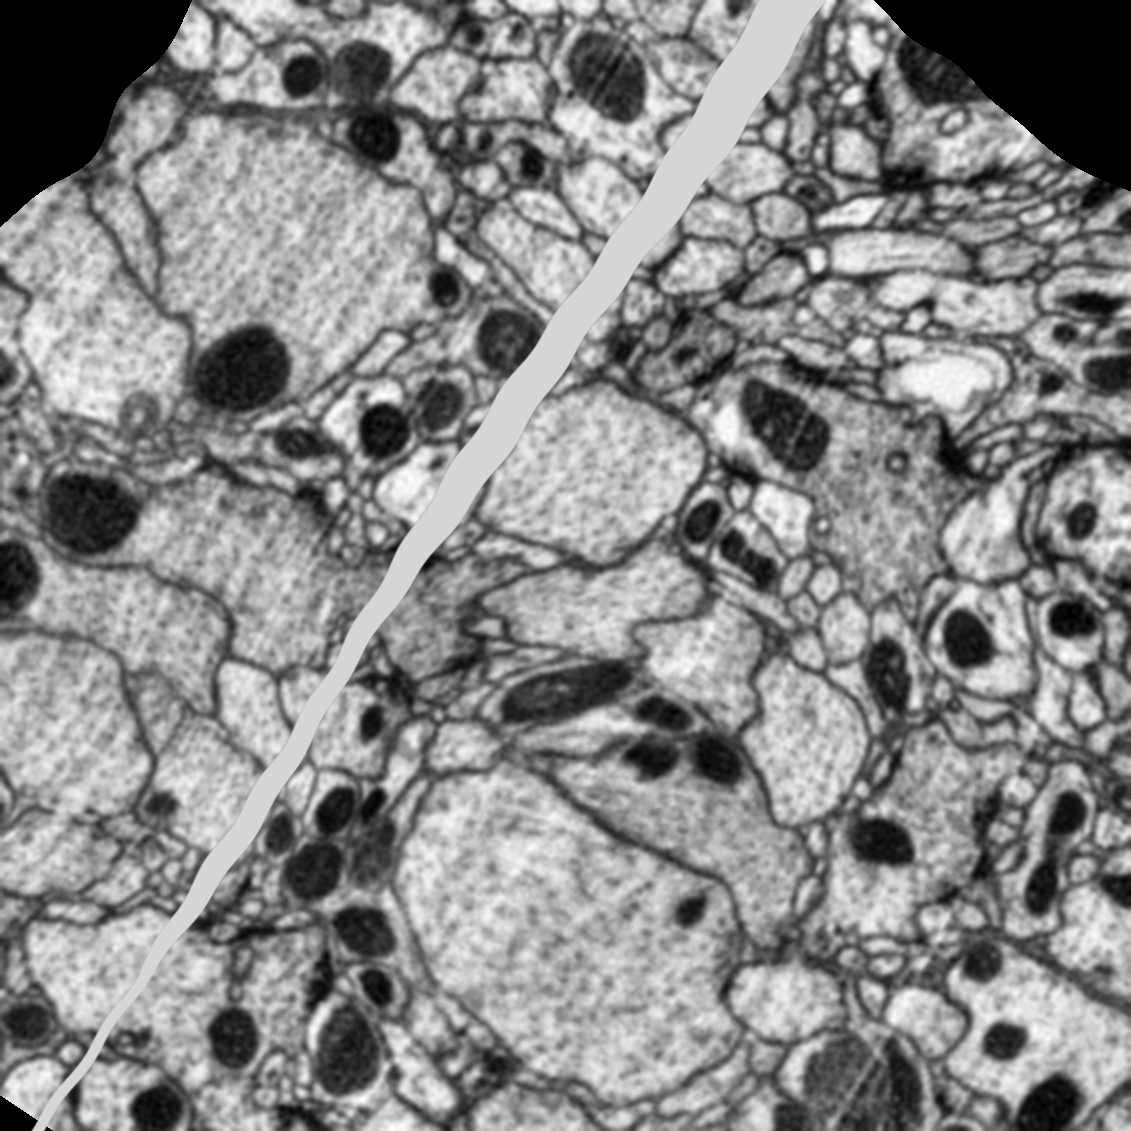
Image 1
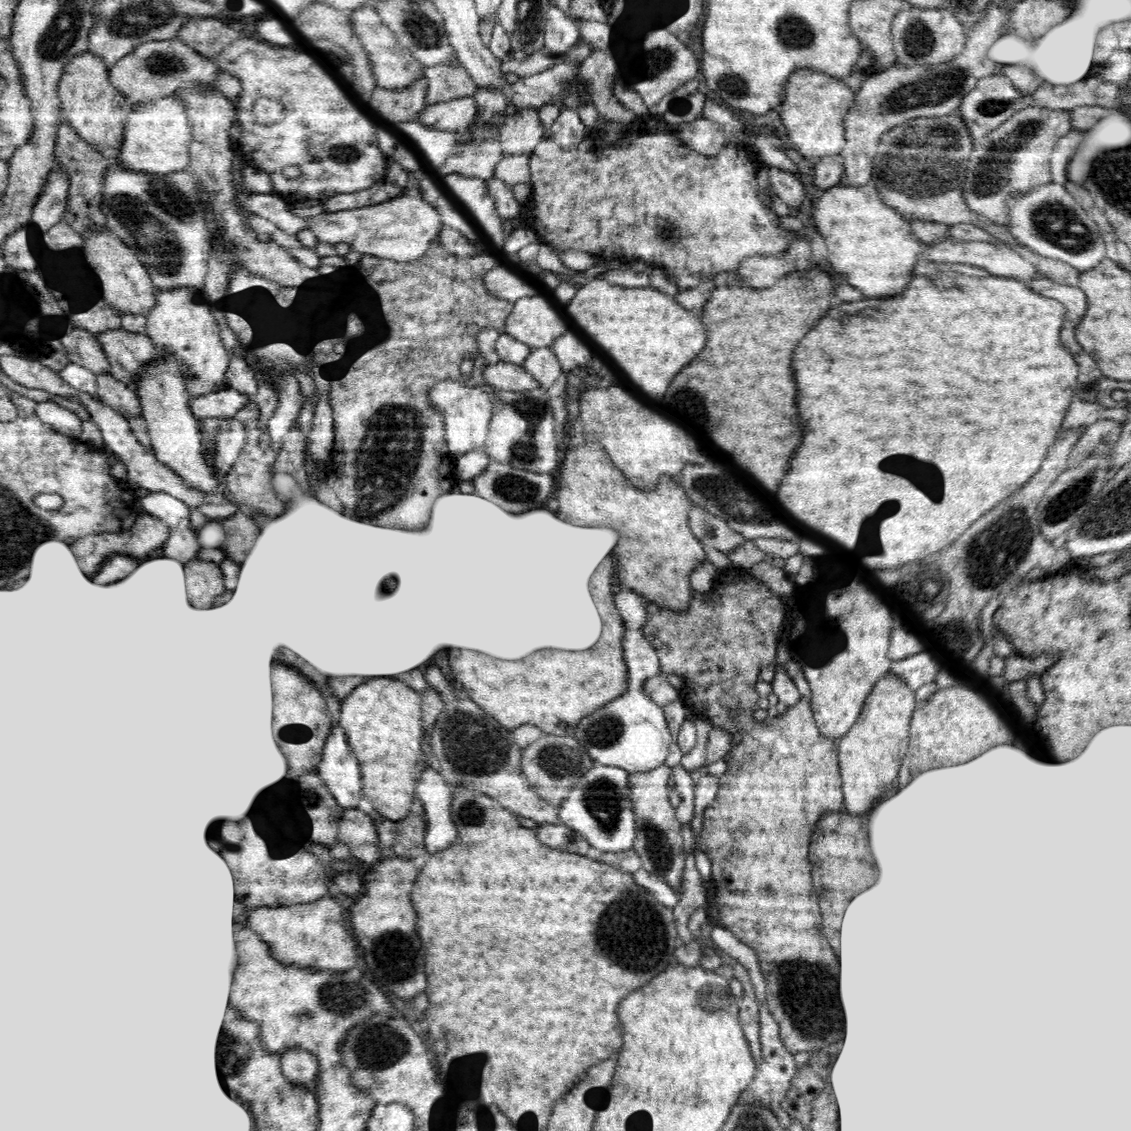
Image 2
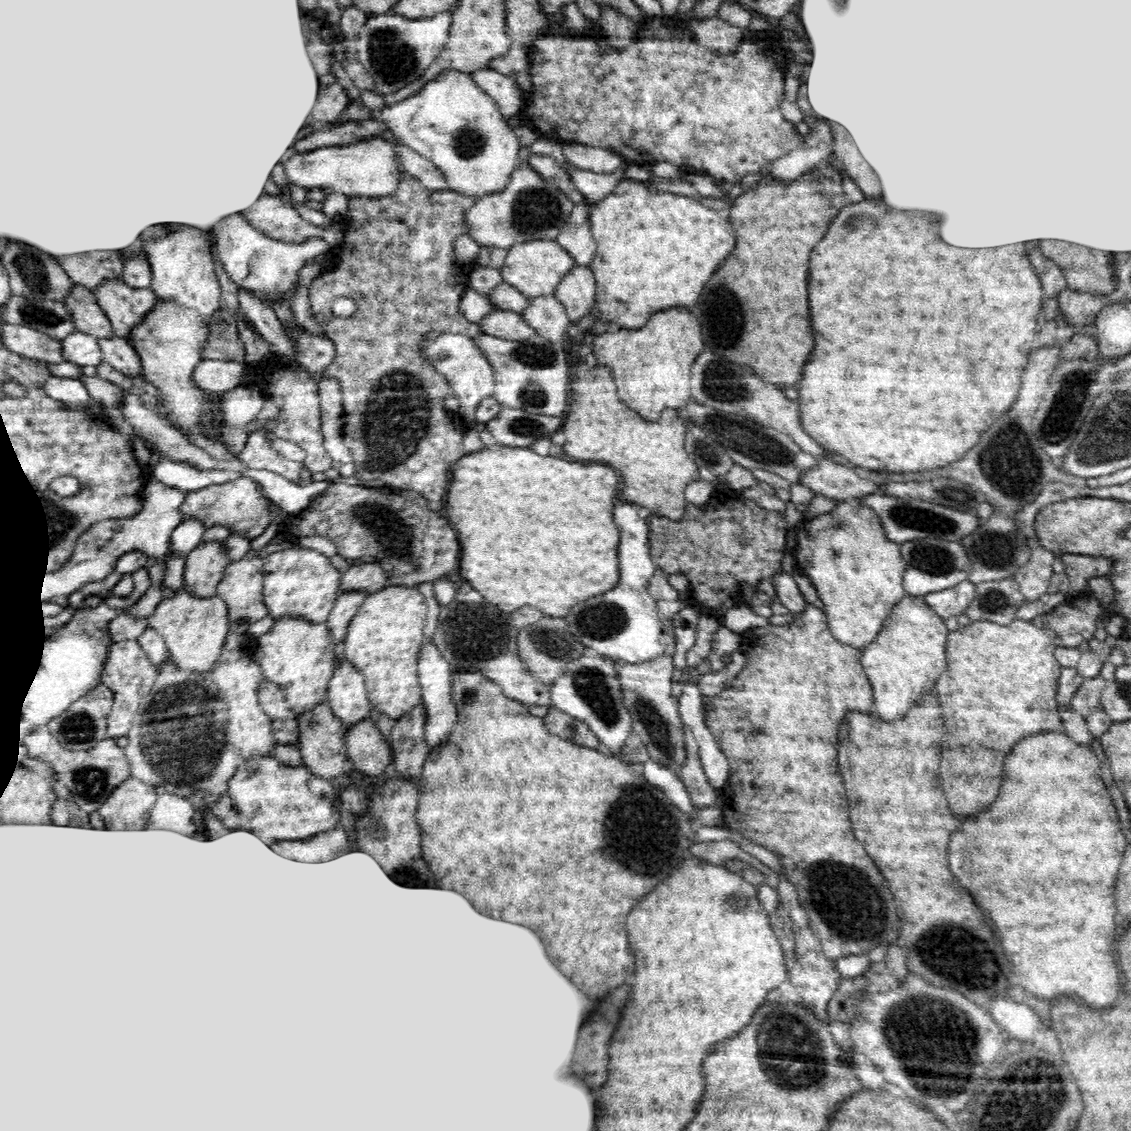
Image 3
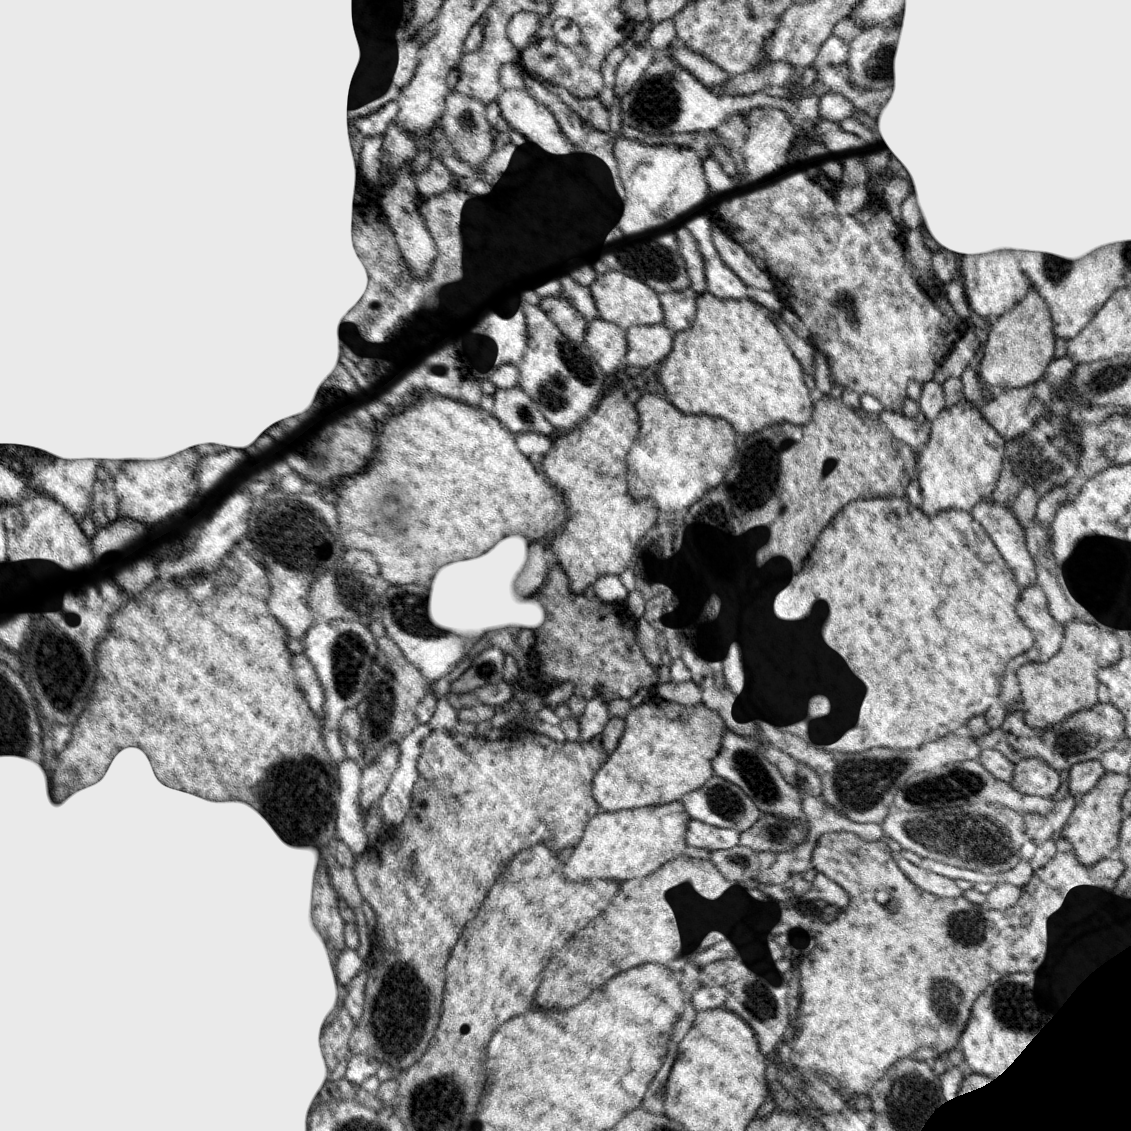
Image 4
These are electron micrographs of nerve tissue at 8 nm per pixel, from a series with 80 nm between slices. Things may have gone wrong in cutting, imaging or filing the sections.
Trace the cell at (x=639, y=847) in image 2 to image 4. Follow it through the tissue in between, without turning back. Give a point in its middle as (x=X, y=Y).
(x=393, y=691)

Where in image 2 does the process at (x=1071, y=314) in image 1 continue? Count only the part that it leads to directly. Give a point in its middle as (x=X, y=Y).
(x=127, y=286)

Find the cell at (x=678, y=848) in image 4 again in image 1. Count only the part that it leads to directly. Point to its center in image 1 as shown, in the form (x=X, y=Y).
(x=250, y=705)

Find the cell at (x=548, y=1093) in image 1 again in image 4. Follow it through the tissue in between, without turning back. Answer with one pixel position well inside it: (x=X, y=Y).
(x=1068, y=682)

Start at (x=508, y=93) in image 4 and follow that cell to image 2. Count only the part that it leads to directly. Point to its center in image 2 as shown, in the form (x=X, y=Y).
(x=402, y=229)

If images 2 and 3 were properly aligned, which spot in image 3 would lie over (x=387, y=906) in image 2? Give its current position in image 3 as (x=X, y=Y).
(x=395, y=826)

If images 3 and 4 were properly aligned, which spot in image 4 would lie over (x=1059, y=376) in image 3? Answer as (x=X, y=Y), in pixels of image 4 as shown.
(x=955, y=769)

